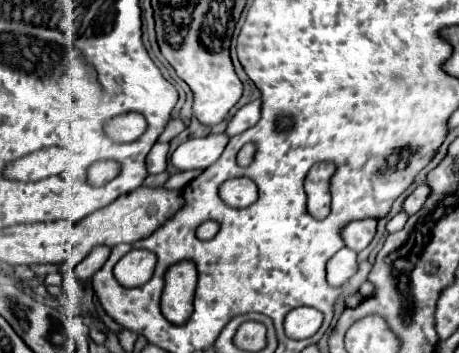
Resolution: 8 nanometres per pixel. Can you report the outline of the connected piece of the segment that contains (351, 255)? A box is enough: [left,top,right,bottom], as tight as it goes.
[327,248,357,286]

